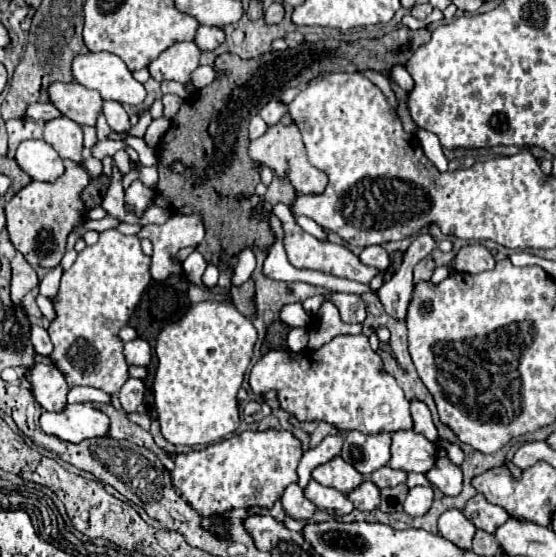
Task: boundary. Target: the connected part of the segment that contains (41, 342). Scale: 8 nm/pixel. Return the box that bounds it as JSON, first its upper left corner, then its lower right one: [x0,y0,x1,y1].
[31,324,53,356]

